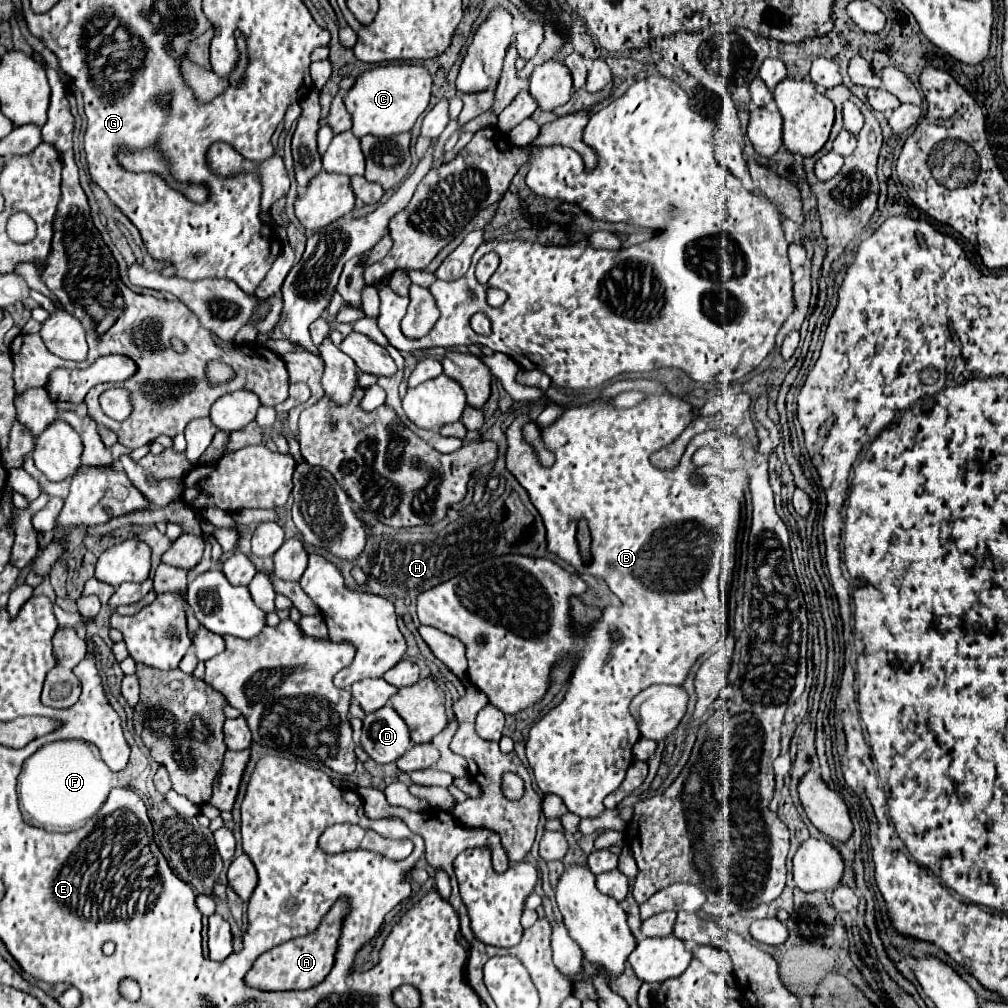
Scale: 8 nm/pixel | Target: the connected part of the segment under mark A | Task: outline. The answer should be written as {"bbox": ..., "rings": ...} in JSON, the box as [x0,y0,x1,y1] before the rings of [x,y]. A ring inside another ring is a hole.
{"bbox":[244,903,346,991],"rings":[[[336,903],[336,907],[332,907],[330,915],[326,915],[326,919],[322,921],[322,925],[318,927],[318,931],[306,935],[306,937],[298,937],[298,939],[290,939],[266,953],[262,953],[252,969],[244,975],[244,983],[252,989],[258,991],[284,991],[284,989],[308,989],[316,983],[320,983],[330,967],[332,967],[332,959],[334,959],[334,951],[336,951],[336,941],[338,941],[338,925],[342,915],[346,915],[346,903]]]}

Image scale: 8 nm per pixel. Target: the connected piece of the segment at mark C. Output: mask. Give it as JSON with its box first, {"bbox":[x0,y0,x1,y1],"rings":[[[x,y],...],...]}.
{"bbox":[344,65,432,137],"rings":[[[378,65],[358,75],[344,103],[352,115],[352,133],[356,137],[376,135],[388,137],[410,131],[422,111],[428,107],[432,93],[432,77],[422,65]]]}

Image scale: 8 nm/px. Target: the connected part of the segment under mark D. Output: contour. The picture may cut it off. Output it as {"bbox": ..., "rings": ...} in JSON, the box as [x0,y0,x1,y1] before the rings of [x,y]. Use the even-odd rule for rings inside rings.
{"bbox":[362,703,410,765],"rings":[[[386,703],[378,711],[366,715],[362,727],[362,747],[378,765],[400,759],[410,745],[408,725],[392,705]]]}

